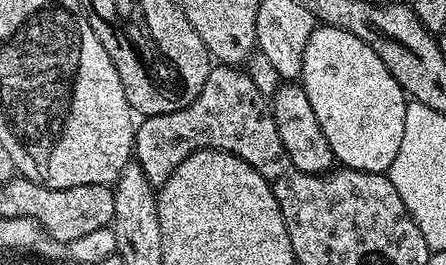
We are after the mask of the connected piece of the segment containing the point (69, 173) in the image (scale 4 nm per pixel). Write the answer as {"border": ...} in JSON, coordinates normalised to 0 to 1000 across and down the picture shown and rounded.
{"border":[[[211,302],[202,325],[148,332],[126,355],[157,355],[166,408],[148,506],[112,596],[112,717],[260,694],[300,581],[300,419],[283,377],[274,302]]]}

